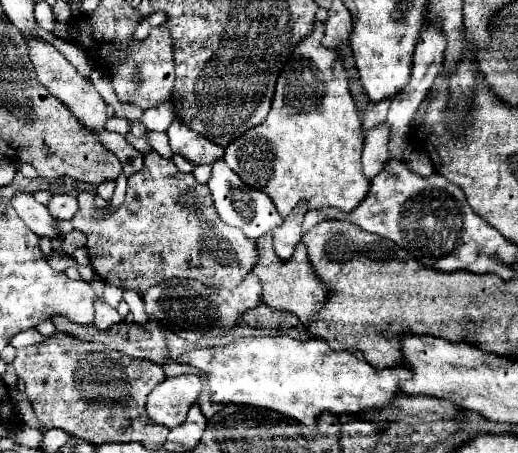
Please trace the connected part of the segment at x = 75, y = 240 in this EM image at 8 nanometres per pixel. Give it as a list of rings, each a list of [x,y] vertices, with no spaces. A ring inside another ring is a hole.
[[[73,230],[73,232],[69,232],[69,234],[63,236],[63,250],[75,252],[77,248],[83,248],[85,246],[85,240],[87,240],[87,236],[83,232]]]

